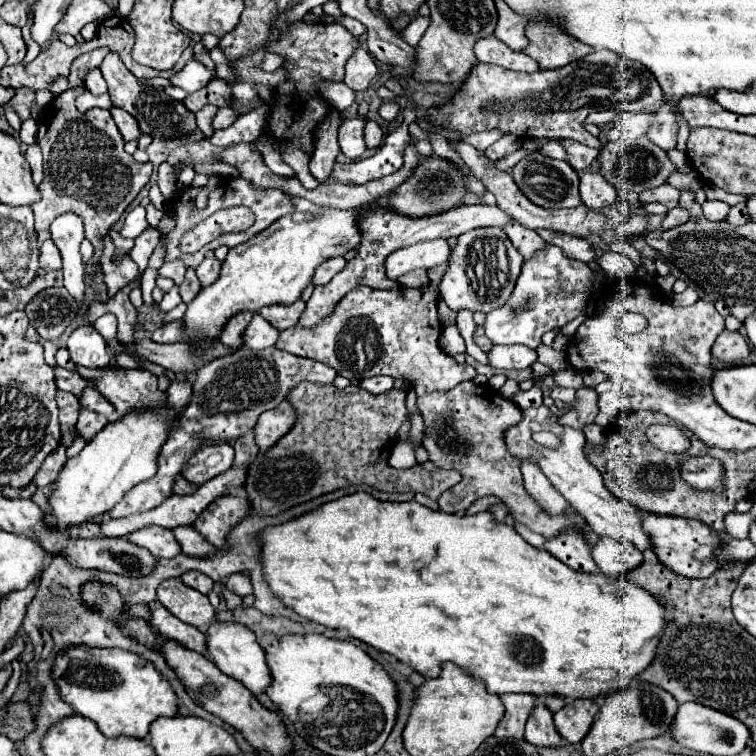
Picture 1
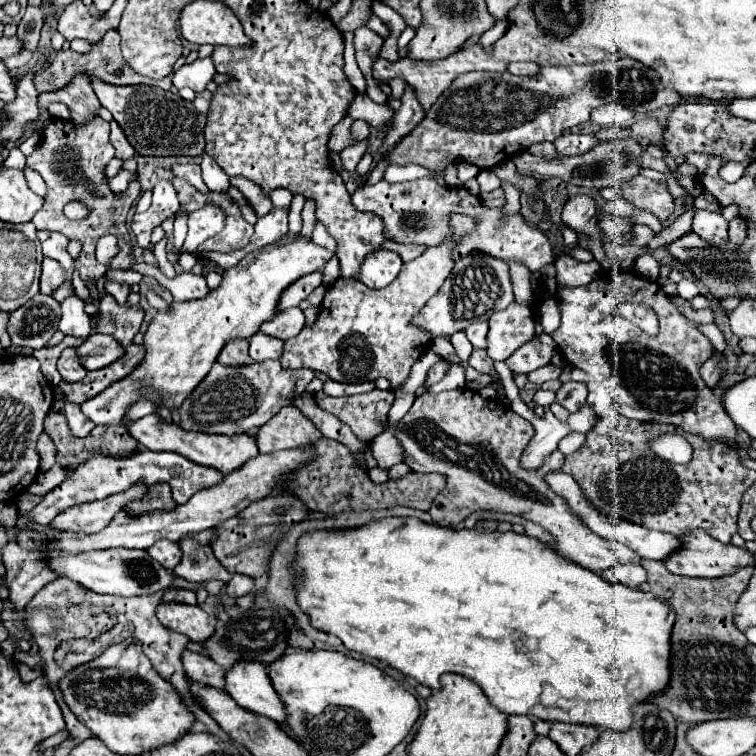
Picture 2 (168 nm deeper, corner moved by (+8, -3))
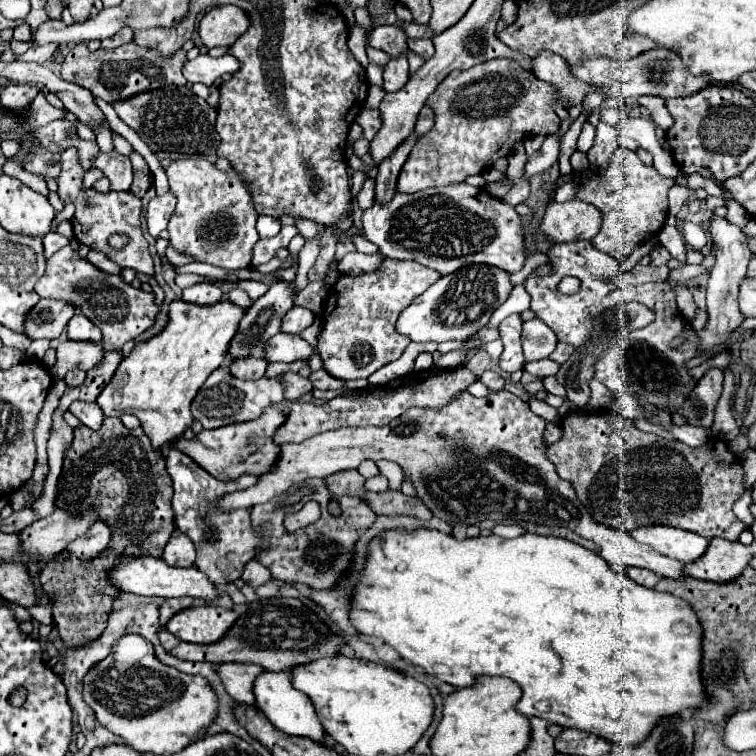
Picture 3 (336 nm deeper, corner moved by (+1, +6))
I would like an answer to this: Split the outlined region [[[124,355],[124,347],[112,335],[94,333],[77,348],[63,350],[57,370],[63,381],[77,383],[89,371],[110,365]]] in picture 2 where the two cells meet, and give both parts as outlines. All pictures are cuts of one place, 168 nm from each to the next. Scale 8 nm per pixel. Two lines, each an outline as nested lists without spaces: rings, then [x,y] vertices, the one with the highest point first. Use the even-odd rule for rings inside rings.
[[[94,333],[76,348],[81,366],[87,372],[110,365],[124,355],[124,347],[112,335]]]
[[[69,347],[63,350],[61,358],[57,362],[57,370],[63,381],[67,383],[77,383],[87,375],[85,367],[81,366],[81,361],[76,354],[76,348]]]

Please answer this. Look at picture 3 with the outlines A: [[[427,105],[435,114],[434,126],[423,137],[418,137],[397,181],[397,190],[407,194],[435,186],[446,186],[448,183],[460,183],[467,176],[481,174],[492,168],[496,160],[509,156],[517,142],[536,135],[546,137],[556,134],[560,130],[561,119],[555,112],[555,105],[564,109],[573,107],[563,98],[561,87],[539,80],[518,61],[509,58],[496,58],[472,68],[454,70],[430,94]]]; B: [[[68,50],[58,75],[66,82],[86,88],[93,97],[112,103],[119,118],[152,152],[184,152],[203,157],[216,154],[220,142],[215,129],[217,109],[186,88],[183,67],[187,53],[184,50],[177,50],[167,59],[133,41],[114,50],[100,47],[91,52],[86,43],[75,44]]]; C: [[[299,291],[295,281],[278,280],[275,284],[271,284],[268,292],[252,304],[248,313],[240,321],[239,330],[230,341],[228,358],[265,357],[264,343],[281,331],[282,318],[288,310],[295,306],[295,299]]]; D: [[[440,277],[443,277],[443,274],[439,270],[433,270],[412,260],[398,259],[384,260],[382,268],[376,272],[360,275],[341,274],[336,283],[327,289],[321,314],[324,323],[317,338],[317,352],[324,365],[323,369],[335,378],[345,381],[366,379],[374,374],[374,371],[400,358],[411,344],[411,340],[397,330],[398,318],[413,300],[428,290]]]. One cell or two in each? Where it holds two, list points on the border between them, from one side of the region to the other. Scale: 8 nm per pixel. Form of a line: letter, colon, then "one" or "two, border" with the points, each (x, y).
A: one
B: two, border (184, 86), (169, 84), (153, 89), (141, 90), (125, 98), (117, 98), (112, 103)
C: one
D: one

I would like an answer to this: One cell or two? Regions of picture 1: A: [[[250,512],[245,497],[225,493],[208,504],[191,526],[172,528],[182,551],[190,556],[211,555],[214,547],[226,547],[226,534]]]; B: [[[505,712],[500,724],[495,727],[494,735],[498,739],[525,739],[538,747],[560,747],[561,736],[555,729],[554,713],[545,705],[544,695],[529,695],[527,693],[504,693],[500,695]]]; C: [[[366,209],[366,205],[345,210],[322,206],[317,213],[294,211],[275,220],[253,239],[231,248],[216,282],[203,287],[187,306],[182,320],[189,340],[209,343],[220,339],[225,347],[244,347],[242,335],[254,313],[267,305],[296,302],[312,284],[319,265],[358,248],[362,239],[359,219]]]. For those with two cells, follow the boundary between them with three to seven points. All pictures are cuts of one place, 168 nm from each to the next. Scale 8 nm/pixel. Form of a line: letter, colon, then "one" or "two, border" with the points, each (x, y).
A: two, border (190, 526), (202, 537), (214, 546)
B: two, border (534, 695), (534, 704), (524, 723), (524, 738)
C: two, border (254, 312), (250, 310), (238, 311), (223, 325), (219, 331), (218, 338)

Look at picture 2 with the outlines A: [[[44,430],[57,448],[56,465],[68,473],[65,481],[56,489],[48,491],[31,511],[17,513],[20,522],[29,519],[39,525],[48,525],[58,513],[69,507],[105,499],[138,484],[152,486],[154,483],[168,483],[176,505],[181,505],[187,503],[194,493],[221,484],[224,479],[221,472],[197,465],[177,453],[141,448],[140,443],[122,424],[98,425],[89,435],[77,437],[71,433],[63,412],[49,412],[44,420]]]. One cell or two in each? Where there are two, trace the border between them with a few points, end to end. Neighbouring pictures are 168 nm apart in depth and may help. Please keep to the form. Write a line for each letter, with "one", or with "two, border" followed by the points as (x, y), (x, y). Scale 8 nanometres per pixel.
A: two, border (141, 448), (130, 455), (122, 455), (120, 457), (107, 457), (95, 454), (68, 471)

